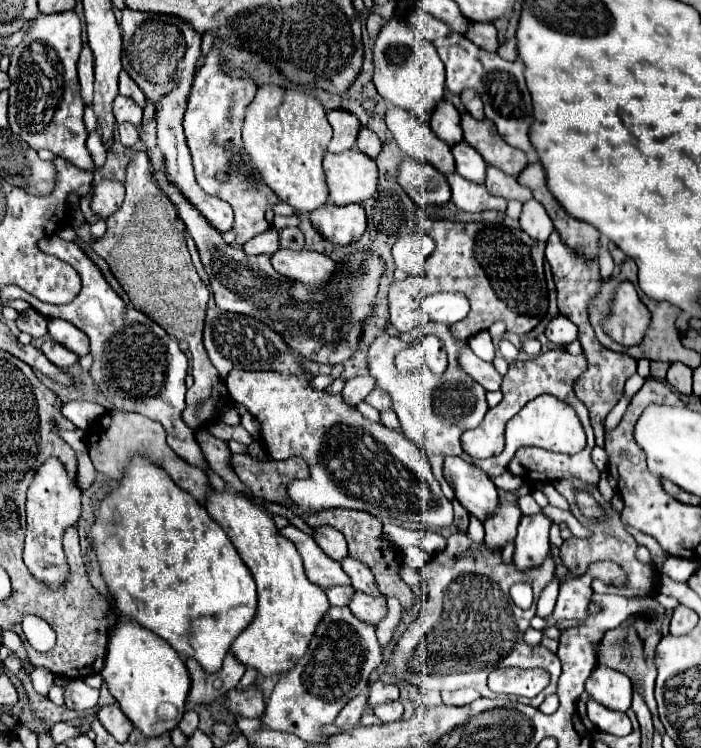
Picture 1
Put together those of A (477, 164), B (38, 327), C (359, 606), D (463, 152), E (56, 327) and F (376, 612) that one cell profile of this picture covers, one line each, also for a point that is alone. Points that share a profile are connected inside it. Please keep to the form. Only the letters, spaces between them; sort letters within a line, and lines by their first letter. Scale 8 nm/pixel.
A D
B
C F
E

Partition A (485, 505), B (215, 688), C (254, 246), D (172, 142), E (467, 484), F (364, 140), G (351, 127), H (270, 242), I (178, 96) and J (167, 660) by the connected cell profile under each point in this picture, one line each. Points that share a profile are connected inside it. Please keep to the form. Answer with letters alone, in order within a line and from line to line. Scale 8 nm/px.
A E
B
C H
D I
F
G
J

